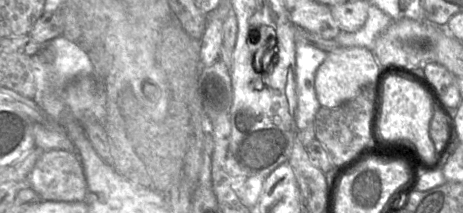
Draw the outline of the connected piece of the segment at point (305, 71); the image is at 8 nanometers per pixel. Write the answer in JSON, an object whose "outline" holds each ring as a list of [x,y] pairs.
{"outline":[[[296,41],[295,48],[295,126],[300,131],[314,122],[321,107],[315,91],[315,76],[327,52],[302,41]]]}

